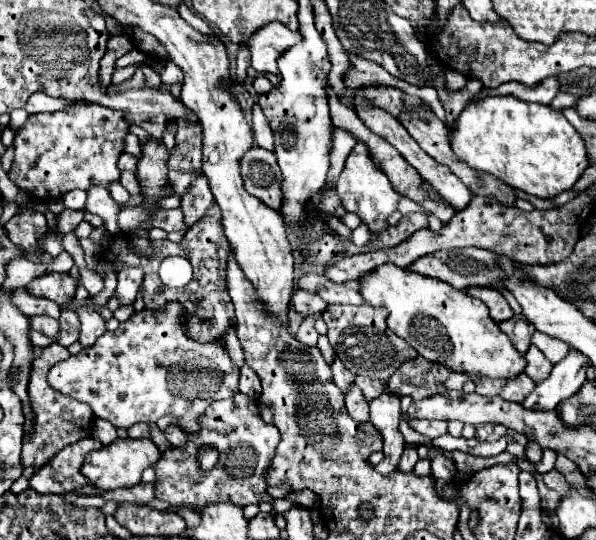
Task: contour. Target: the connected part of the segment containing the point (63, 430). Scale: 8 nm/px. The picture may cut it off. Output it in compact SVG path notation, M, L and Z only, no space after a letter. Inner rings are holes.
M54 342L42 350L40 358L32 360L32 370L30 370L30 380L28 380L28 398L30 398L30 406L34 412L34 428L32 428L30 436L24 436L24 440L22 440L22 466L24 468L34 468L34 470L42 468L64 446L70 446L70 444L90 436L90 432L92 432L94 412L82 402L78 402L70 396L62 396L60 392L50 388L50 384L46 382L48 370L56 362L66 360L68 356L70 356L70 352L64 346L60 346L58 342Z

